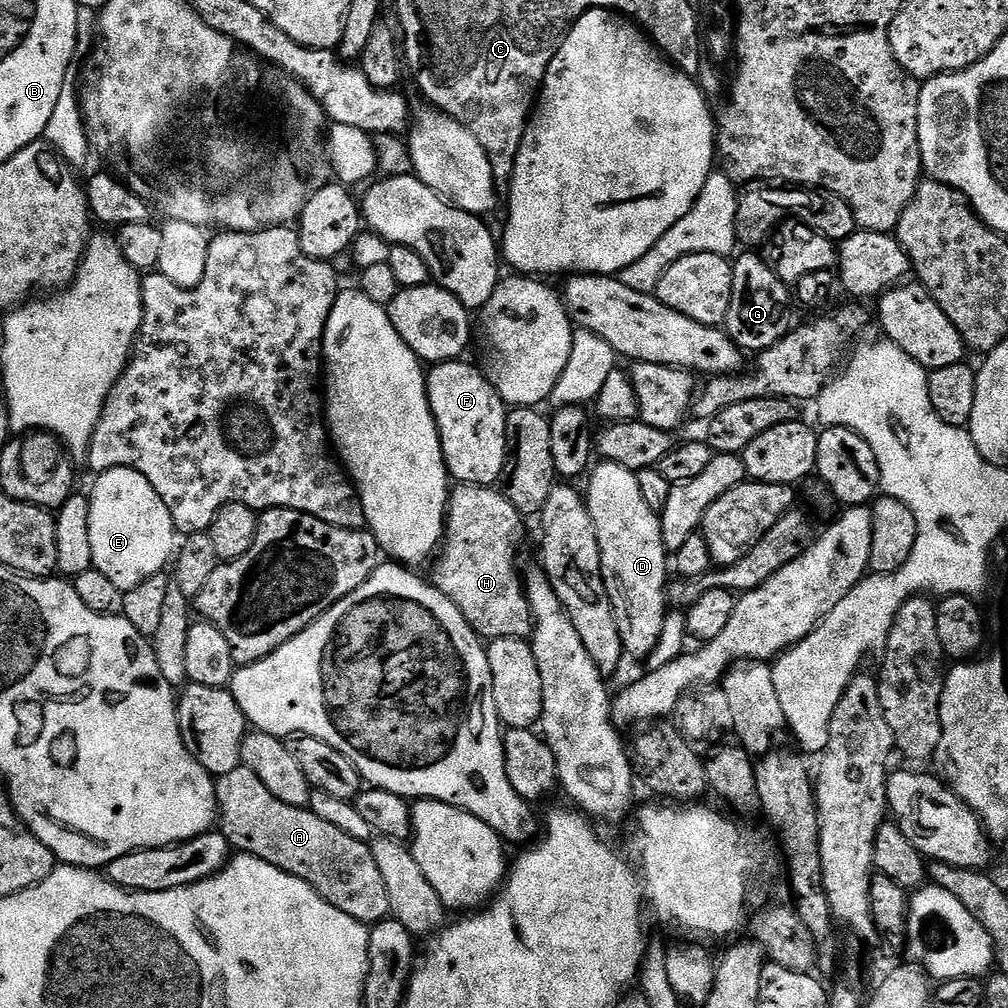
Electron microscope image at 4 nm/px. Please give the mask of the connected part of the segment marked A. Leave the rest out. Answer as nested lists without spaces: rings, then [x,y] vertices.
[[[241,766],[230,770],[230,774],[215,777],[215,781],[218,831],[228,839],[229,849],[246,856],[262,858],[262,862],[270,862],[270,866],[278,866],[278,870],[306,882],[326,902],[330,902],[334,910],[350,914],[350,918],[360,924],[371,926],[379,920],[389,919],[392,907],[386,894],[386,882],[382,882],[382,874],[374,863],[372,849],[365,841],[350,838],[350,834],[338,830],[338,826],[318,818],[311,807],[286,806],[286,802],[274,798],[274,794],[266,790],[266,785],[258,779],[254,770]]]

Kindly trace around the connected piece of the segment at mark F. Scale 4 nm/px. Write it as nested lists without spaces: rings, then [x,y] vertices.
[[[464,358],[447,360],[427,369],[428,401],[442,442],[449,477],[461,484],[492,486],[503,477],[504,459],[508,457],[508,412],[504,399],[496,393],[483,371],[466,361]]]

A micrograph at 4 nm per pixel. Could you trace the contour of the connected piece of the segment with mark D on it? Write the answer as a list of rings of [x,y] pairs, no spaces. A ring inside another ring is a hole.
[[[609,460],[597,463],[591,469],[587,480],[586,503],[590,518],[594,522],[594,534],[598,538],[600,547],[600,565],[606,594],[610,594],[614,622],[618,622],[618,638],[622,638],[622,646],[629,657],[647,658],[662,637],[663,622],[670,611],[668,602],[670,553],[668,547],[662,542],[659,515],[654,510],[650,510],[650,505],[643,500],[636,473],[626,470],[626,466],[618,466]]]

